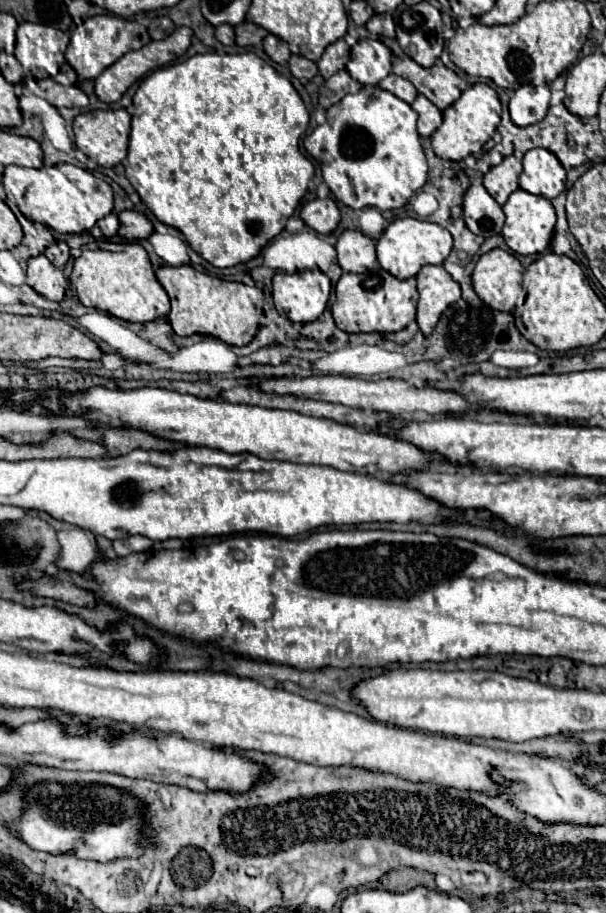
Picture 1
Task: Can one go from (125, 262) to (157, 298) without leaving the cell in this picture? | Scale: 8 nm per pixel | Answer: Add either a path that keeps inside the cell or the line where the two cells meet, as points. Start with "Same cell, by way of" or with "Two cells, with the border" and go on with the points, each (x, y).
Same cell, by way of (138, 283)

